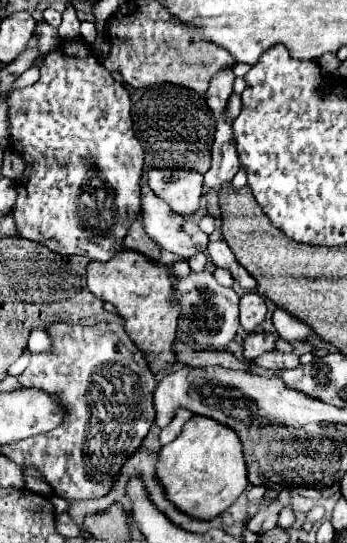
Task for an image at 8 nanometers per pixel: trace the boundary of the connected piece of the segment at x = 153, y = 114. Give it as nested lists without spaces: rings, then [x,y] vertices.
[[[155,84],[151,88],[127,88],[131,94],[131,116],[137,118],[135,136],[145,148],[145,162],[151,166],[197,170],[205,174],[211,164],[211,144],[215,118],[205,96],[175,84]]]

